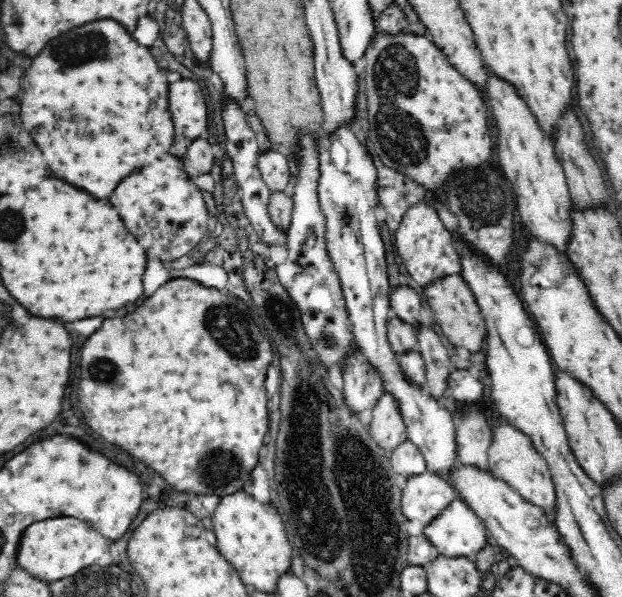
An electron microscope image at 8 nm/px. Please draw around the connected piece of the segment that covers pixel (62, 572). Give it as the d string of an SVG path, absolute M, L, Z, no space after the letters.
M58 517L46 519L30 525L20 541L17 561L20 567L32 573L40 581L58 581L78 573L80 569L94 565L99 561L100 566L112 563L109 552L112 541L106 541L96 529L76 517Z

